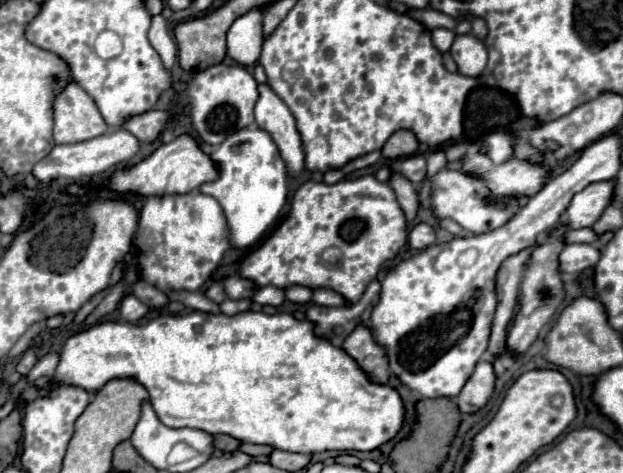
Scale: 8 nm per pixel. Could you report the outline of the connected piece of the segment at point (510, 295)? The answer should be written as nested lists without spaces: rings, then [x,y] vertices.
[[[534,246],[520,250],[520,254],[512,254],[512,258],[506,258],[500,264],[500,270],[496,272],[496,298],[498,298],[498,308],[496,308],[496,318],[492,326],[492,336],[490,336],[490,346],[488,354],[500,354],[506,342],[506,324],[512,320],[514,314],[514,304],[518,298],[518,288],[524,272],[524,260],[528,254],[534,250]]]

